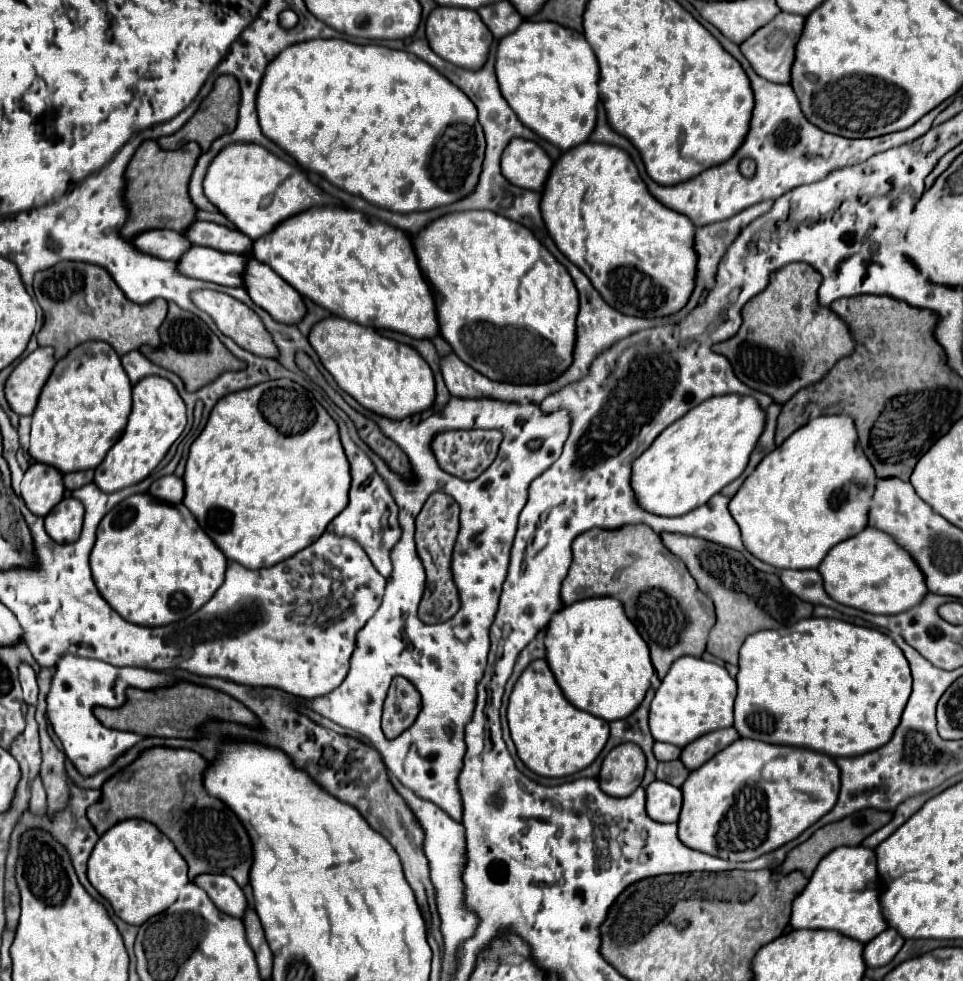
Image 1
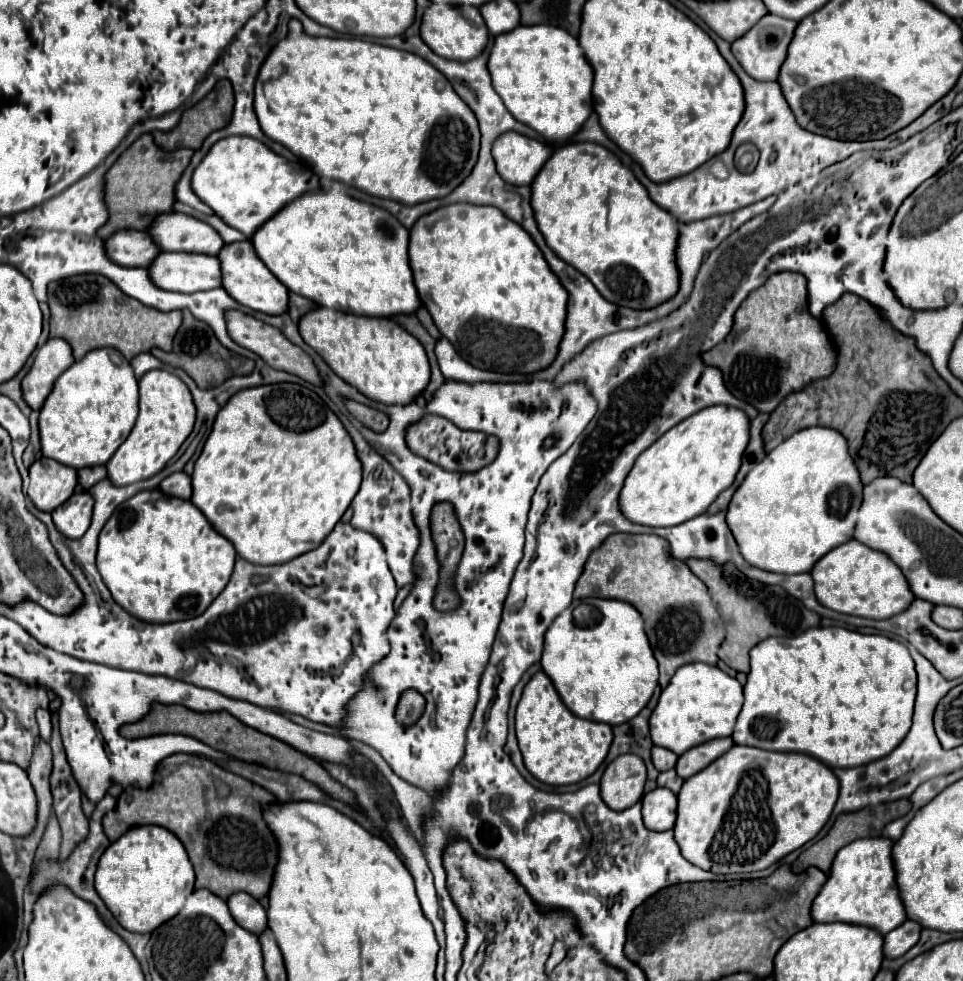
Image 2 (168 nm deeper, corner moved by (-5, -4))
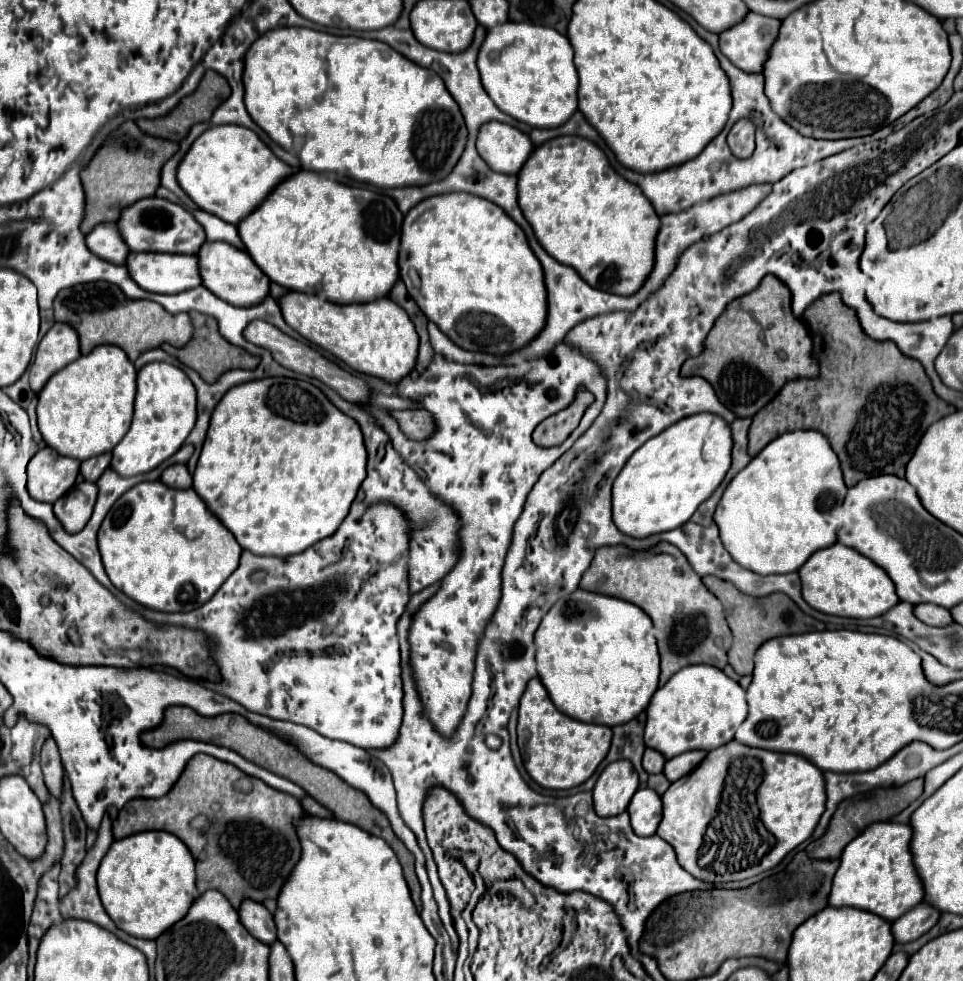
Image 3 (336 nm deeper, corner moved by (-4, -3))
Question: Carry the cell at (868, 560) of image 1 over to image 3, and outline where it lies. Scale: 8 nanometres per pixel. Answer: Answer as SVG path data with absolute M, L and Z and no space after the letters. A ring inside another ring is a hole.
M839 543L813 553L799 569L799 577L803 599L813 609L827 615L869 619L883 615L885 611L889 611L893 605L899 603L893 583L889 581L889 575L883 573L881 567L873 565L873 561L857 553L855 549L843 547Z

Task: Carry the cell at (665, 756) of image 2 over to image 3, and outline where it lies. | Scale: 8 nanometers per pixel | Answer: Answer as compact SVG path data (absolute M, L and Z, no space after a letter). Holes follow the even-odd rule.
M645 749L645 755L643 755L643 769L653 775L653 773L661 773L663 771L663 765L665 765L665 757L655 751L655 749Z

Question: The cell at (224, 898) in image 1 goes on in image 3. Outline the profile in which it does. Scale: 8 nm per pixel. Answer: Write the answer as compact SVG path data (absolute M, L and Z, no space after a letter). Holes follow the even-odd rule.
M249 899L243 901L243 905L239 909L239 917L241 917L241 923L245 925L245 929L255 939L261 939L261 943L273 945L277 941L277 927L275 927L273 915L263 907L263 903L249 901Z

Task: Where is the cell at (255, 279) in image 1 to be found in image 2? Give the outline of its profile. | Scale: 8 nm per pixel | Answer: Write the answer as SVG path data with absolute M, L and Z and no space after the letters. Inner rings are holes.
M244 240L244 242L226 244L220 250L218 258L222 262L224 288L230 290L230 296L234 296L234 300L238 300L240 304L244 304L252 310L266 312L272 316L280 316L280 314L288 312L288 288L264 266L264 262L258 258L252 242Z

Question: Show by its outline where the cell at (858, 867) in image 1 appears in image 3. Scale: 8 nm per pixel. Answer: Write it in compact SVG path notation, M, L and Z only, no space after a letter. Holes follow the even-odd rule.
M877 821L857 835L843 851L841 865L833 879L829 905L855 907L871 911L885 921L893 923L897 917L923 901L923 881L915 869L911 855L913 829L907 823Z

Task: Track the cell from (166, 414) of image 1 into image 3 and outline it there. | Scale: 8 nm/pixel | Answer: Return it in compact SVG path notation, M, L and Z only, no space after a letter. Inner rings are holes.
M147 363L137 373L137 397L133 423L121 443L113 449L111 467L123 475L139 475L155 469L159 463L169 459L187 439L195 425L195 403L197 391L191 379L171 363Z

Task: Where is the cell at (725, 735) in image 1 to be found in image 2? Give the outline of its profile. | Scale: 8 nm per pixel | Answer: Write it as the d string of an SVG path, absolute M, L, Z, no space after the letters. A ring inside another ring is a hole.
M714 738L708 740L688 752L684 752L678 762L676 762L676 772L678 776L682 776L684 780L690 778L692 774L698 774L700 770L704 770L708 764L712 764L716 758L720 758L722 754L726 754L730 748L734 746L732 738Z

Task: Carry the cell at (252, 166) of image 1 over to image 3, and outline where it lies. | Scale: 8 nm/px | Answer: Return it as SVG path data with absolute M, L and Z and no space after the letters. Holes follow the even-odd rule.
M219 125L209 127L195 139L177 167L177 181L197 207L237 225L293 171L295 169L277 159L251 129L241 125Z

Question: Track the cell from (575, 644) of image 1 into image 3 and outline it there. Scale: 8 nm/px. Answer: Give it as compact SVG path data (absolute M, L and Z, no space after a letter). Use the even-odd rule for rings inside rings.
M577 589L555 601L535 631L539 679L553 705L583 723L615 727L635 719L659 683L659 651L649 615L637 605Z

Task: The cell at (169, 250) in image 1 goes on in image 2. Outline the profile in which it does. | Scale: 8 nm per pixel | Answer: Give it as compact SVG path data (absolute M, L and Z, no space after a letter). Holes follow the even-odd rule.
M120 230L114 238L108 238L104 246L108 256L122 266L150 268L154 258L162 252L148 232L138 230Z

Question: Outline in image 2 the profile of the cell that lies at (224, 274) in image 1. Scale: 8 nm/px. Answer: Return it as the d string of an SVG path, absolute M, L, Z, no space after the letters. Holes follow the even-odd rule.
M162 252L148 272L156 286L172 292L222 288L220 260L208 254Z

